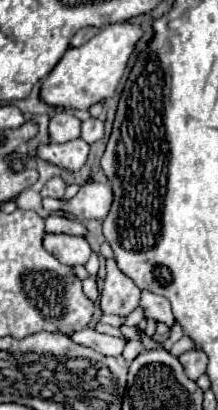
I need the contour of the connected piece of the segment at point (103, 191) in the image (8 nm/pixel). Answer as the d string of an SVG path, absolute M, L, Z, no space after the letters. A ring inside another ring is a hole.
M88 183L88 185L82 185L78 195L70 201L44 197L42 207L48 213L50 211L58 211L58 213L68 211L74 217L78 217L80 221L88 221L88 219L104 219L106 213L110 211L112 199L114 199L114 195L110 189L110 183Z

